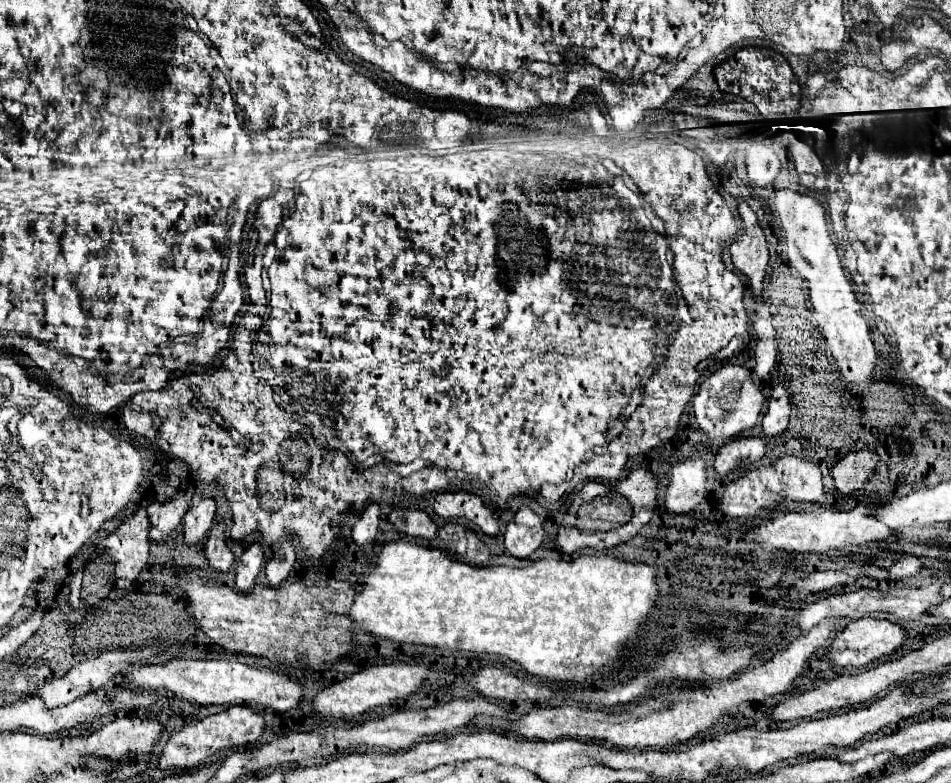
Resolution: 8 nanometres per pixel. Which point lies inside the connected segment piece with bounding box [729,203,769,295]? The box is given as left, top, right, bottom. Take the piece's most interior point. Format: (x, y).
(749, 252)

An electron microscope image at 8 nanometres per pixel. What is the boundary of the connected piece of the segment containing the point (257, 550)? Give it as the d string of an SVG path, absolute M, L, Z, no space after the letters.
M253 541L245 553L241 555L239 563L237 563L237 579L235 579L235 587L239 591L249 591L253 585L255 585L255 579L261 571L261 565L263 565L263 559L265 559L265 551L263 551L263 545L261 541Z

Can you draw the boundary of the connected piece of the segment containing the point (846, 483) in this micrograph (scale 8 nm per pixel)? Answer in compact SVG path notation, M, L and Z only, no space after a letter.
M861 449L861 451L845 455L831 469L837 491L843 495L849 495L861 489L873 477L877 463L879 463L879 457L875 449Z

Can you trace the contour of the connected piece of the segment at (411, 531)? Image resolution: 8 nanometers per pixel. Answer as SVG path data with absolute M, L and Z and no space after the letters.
M413 511L411 517L405 517L401 519L403 521L403 533L409 535L409 537L423 537L423 539L433 539L433 535L437 533L437 527L435 523L431 523L431 529L427 527L429 525L429 515L423 513L423 511Z

